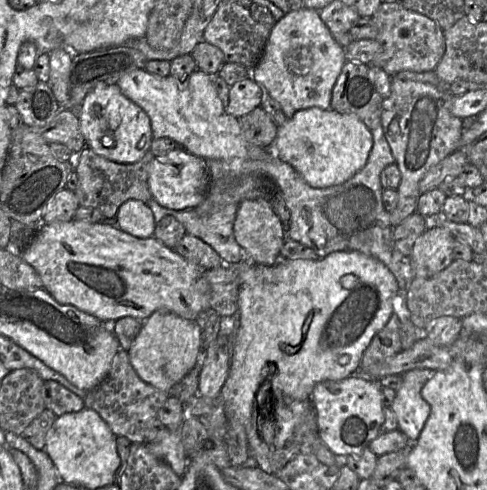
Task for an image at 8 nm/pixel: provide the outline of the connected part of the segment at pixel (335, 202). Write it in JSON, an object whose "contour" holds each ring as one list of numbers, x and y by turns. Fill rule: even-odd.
{"contour":[[376,119,373,128,370,129,373,136,373,146,370,151,365,166,350,179,339,185,325,188,313,188,309,186,297,171,287,162,278,158,273,151,273,156,264,160,233,158,231,160,205,159,210,171,211,179,218,179,223,176,242,176,253,172,266,173,272,176,279,183,283,192,287,208,290,210,290,220,288,222,288,237,298,241,315,253,324,258,335,251,358,251,370,257,374,257,384,263,395,276,400,295,406,296,410,283,414,278,414,269,411,256,404,256,392,247,393,226,390,224,390,212,388,212,382,202,383,187,380,182,381,172,385,167,395,163,389,144,384,136,382,124]]}

